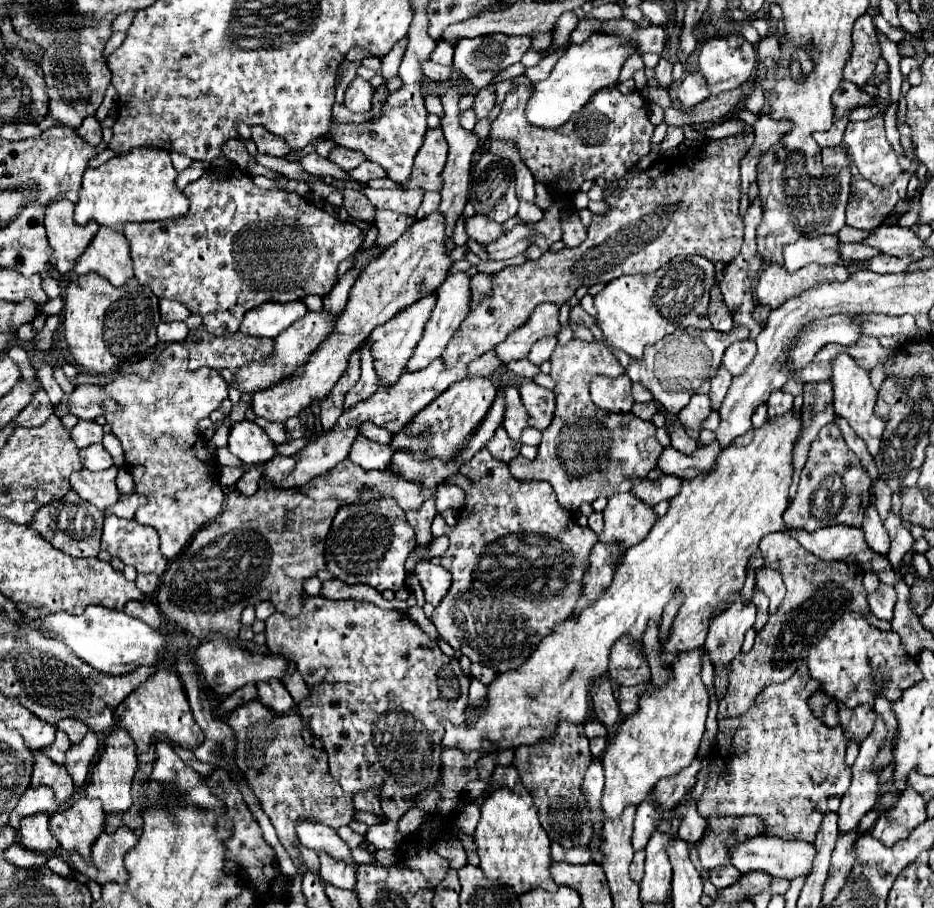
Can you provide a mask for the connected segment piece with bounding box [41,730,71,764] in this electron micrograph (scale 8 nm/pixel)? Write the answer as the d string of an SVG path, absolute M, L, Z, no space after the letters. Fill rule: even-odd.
M57 730L57 736L55 736L55 742L45 746L41 752L45 756L49 756L55 764L63 764L65 762L65 752L67 748L71 746L71 742L67 740L67 734L63 734L63 730Z

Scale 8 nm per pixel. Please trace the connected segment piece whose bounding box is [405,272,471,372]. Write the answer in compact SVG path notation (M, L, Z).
M459 272L459 274L451 274L447 276L447 280L441 284L441 288L437 290L437 304L425 324L425 330L423 330L423 338L419 340L411 360L407 362L405 366L405 372L417 372L417 370L423 370L427 368L435 358L439 358L447 346L447 342L453 338L453 334L459 330L461 322L467 318L469 314L469 276L465 272Z

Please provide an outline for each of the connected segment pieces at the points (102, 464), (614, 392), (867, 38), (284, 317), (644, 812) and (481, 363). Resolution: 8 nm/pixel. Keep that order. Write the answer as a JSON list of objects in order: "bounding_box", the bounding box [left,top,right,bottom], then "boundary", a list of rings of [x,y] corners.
[{"bounding_box":[79,444,113,470],"boundary":[[[91,444],[91,448],[79,450],[79,456],[87,470],[105,470],[113,466],[111,454],[103,448],[103,444]]]},{"bounding_box":[591,374,633,412],"boundary":[[[627,374],[617,378],[593,376],[591,398],[599,408],[607,408],[609,412],[629,412],[633,404],[629,376]]]},{"bounding_box":[845,14,881,86],"boundary":[[[869,14],[857,18],[853,26],[853,54],[845,64],[845,80],[863,86],[875,72],[875,64],[881,58],[881,46],[875,34],[875,26]]]},{"bounding_box":[241,300,307,338],"boundary":[[[303,300],[295,302],[265,302],[257,308],[251,308],[241,322],[241,332],[247,336],[265,336],[277,338],[285,328],[289,328],[295,320],[307,314],[307,306]]]},{"bounding_box":[633,798,663,850],"boundary":[[[647,798],[643,804],[637,806],[637,816],[635,816],[635,832],[633,832],[633,848],[643,850],[651,834],[657,830],[659,824],[659,814],[663,810],[657,810],[655,804]]]},{"bounding_box":[469,350,503,378],"boundary":[[[489,350],[485,352],[479,360],[473,360],[469,364],[469,376],[483,376],[483,378],[489,378],[495,370],[499,370],[503,366],[503,362],[497,358],[497,352],[495,350]]]}]

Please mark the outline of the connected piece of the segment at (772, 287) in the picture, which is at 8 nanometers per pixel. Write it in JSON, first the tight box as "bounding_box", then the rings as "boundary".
{"bounding_box":[755,264,849,308],"boundary":[[[809,264],[807,268],[801,268],[795,274],[789,274],[781,266],[767,266],[761,272],[755,294],[759,304],[777,308],[779,304],[783,304],[783,300],[789,300],[791,296],[797,296],[799,292],[805,292],[807,288],[819,282],[825,280],[845,282],[847,278],[849,278],[849,270],[843,264],[833,264],[833,266]]]}

